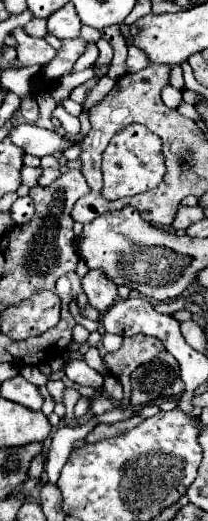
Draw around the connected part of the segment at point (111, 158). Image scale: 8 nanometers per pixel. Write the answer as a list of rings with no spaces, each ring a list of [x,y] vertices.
[[[129,125],[121,129],[103,153],[103,197],[123,199],[157,187],[165,175],[165,157],[161,155],[161,139],[145,125]]]

